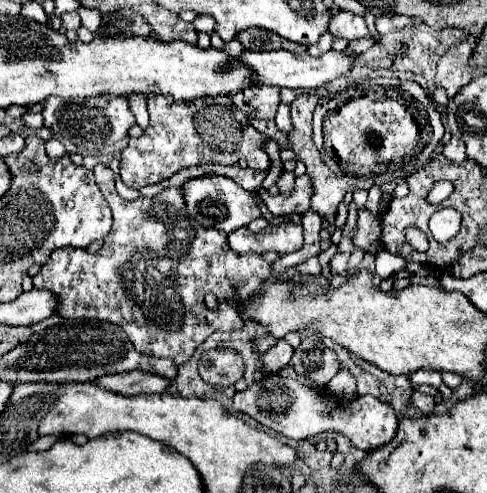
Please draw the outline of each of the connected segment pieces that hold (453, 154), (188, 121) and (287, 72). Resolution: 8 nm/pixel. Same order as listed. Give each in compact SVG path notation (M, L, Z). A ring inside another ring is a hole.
M452 138L446 146L444 146L444 156L456 164L464 162L466 160L466 148L464 148L464 142L458 140L458 138Z
M148 96L150 124L140 138L130 138L122 150L120 176L128 188L140 190L142 186L154 186L168 180L182 168L200 164L232 166L240 158L248 160L254 170L268 170L270 158L262 144L270 140L256 130L246 112L240 112L230 96L196 98L190 102L174 102L170 96Z
M274 50L274 52L244 52L236 60L246 64L248 68L252 68L256 72L258 86L268 84L268 86L280 86L280 88L284 88L284 86L286 88L316 88L316 86L328 84L334 78L340 78L346 72L350 72L356 58L358 58L358 54L336 52L336 50L330 50L330 52L320 54L320 56L310 56L308 52L292 54L286 50Z

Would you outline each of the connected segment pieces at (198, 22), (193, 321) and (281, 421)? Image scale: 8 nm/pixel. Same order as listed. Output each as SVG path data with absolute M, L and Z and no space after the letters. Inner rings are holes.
M200 16L200 18L196 18L196 20L194 20L194 28L196 28L198 32L212 34L212 32L214 32L214 28L216 28L216 22L214 22L212 18L208 18L208 16Z
M96 164L94 166L94 176L96 176L96 184L98 188L102 190L106 202L110 204L112 208L112 216L114 216L114 224L112 224L112 230L110 234L106 236L104 240L104 246L96 252L96 254L90 254L86 252L84 248L58 248L56 252L52 252L50 260L40 268L40 272L34 276L34 288L44 288L44 290L52 290L54 294L58 294L58 300L60 300L60 310L58 314L62 318L100 318L100 320L110 320L114 324L120 324L124 328L124 332L128 334L128 338L132 340L132 344L136 346L136 350L140 352L148 352L152 356L158 356L158 358L172 358L176 366L184 364L186 360L190 360L190 356L194 354L194 350L214 332L222 330L222 332L236 332L236 330L242 330L244 328L244 320L240 318L240 308L242 308L242 302L256 296L256 292L264 286L264 282L268 280L270 276L270 264L258 256L258 254L236 254L232 252L232 248L228 248L228 242L226 242L226 234L220 232L220 230L212 230L212 228L204 228L202 224L196 224L196 220L192 220L192 216L188 216L188 210L184 206L184 192L180 192L180 188L164 188L160 194L156 194L154 198L138 198L138 200L124 200L122 196L118 196L116 188L114 188L114 174L110 170L110 166L106 164ZM174 250L176 256L178 256L178 266L176 266L176 278L174 278L174 284L166 284L166 254ZM206 292L212 292L218 300L218 308L216 310L210 310L206 304L204 304L204 294Z
M264 374L262 380L252 382L244 392L236 392L234 410L248 414L262 426L292 440L306 440L322 432L338 432L360 450L374 450L388 444L398 428L394 408L372 394L354 396L350 402L344 402L324 388L306 386L300 380L282 374Z

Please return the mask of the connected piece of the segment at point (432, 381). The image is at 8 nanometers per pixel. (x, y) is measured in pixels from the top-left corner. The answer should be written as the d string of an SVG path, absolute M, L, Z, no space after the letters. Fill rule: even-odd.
M418 370L418 372L414 372L414 374L410 376L410 382L412 382L414 386L430 384L430 386L434 386L434 388L440 388L442 376L440 376L440 372L436 372L436 370Z

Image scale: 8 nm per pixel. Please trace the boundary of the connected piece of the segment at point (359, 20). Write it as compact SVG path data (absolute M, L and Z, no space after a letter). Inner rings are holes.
M338 10L336 14L332 14L332 20L328 24L328 32L336 38L346 38L346 40L370 38L364 18L352 14L352 12L346 12L346 10Z

